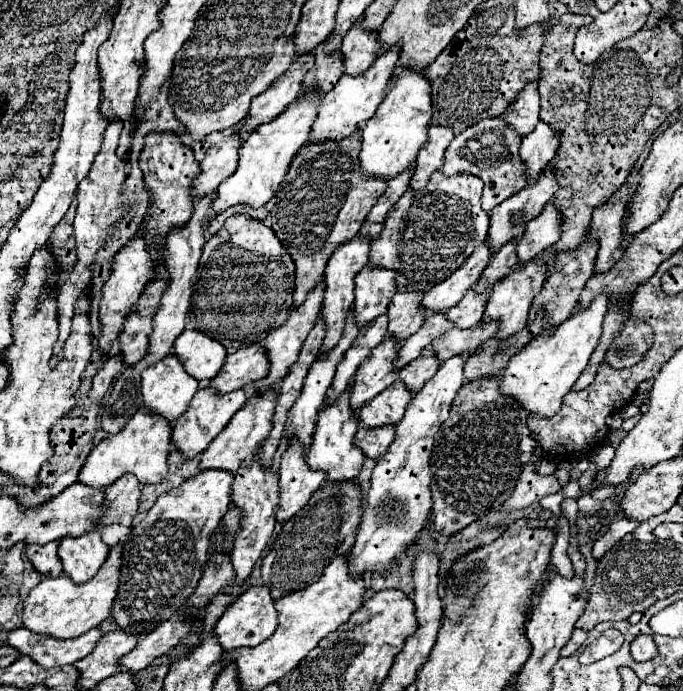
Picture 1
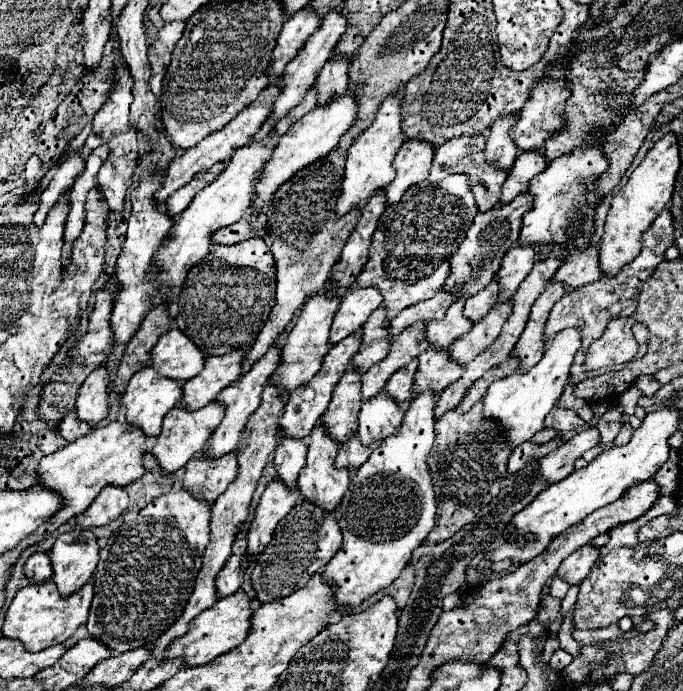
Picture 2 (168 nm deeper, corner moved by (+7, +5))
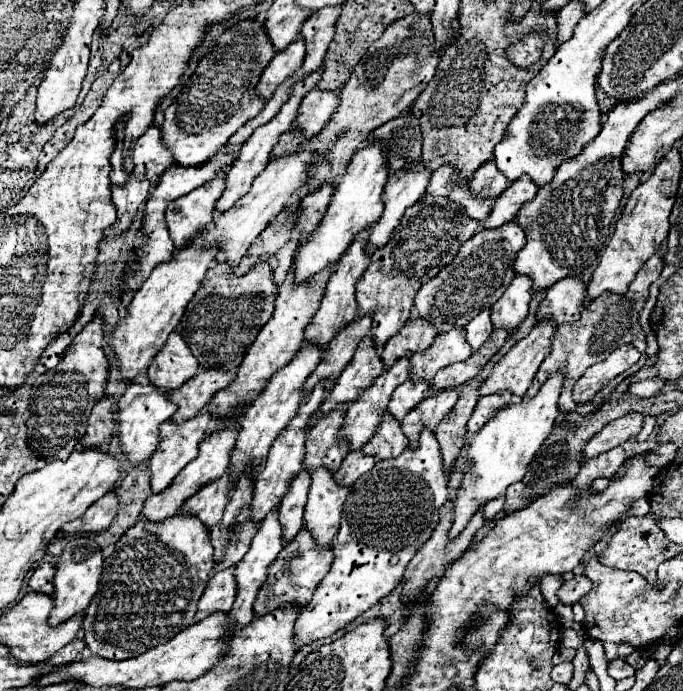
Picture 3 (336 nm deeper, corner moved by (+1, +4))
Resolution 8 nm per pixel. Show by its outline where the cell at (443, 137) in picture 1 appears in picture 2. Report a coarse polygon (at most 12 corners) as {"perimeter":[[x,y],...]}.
{"perimeter":[[405,140],[395,156],[397,178],[385,188],[389,204],[427,180],[435,148]]}

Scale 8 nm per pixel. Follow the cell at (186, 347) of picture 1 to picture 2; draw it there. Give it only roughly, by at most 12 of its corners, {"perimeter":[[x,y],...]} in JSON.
{"perimeter":[[179,328],[155,344],[151,366],[185,382],[205,354]]}

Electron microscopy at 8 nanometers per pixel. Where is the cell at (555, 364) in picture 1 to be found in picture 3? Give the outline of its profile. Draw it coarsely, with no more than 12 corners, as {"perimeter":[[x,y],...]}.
{"perimeter":[[553,375],[517,399],[477,435],[453,501],[449,541],[509,485],[559,415]]}

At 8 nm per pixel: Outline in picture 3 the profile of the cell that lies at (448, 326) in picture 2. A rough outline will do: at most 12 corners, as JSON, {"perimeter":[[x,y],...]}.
{"perimeter":[[463,329],[441,333],[409,359],[411,381],[469,359]]}

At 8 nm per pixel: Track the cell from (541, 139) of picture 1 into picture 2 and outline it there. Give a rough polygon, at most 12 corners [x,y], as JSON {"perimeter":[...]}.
{"perimeter":[[525,150],[515,158],[503,184],[509,202],[545,170],[543,152]]}

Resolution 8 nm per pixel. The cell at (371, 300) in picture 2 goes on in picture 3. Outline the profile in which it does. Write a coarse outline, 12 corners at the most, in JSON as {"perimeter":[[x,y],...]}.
{"perimeter":[[369,317],[355,319],[303,385],[309,397],[321,381],[337,379],[359,341],[369,335]]}

